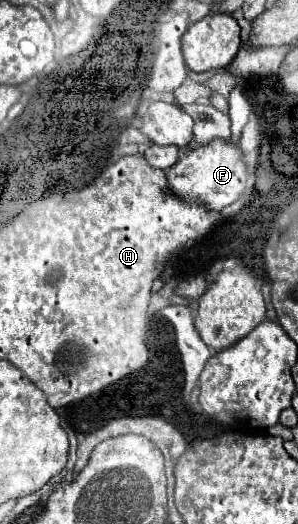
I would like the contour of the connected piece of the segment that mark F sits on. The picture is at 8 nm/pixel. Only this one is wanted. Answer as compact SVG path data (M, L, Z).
M216 139L182 155L178 163L174 163L174 167L166 169L166 179L170 193L174 193L174 197L182 199L184 203L198 203L204 205L208 211L222 211L226 205L234 203L246 189L248 169L242 163L240 147Z

